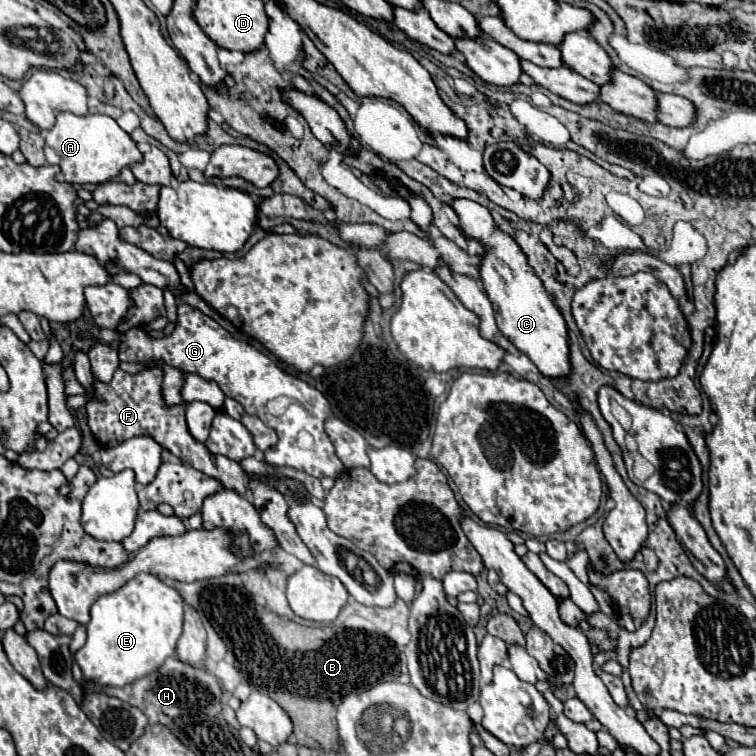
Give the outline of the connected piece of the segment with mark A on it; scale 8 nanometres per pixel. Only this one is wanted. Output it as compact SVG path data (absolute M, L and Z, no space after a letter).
M62 111L62 113L56 115L56 125L46 135L44 155L46 155L46 161L50 165L58 165L62 169L60 173L62 173L64 181L72 183L72 185L76 185L76 183L78 185L86 185L86 183L98 185L102 181L110 181L124 167L142 161L142 153L136 149L136 143L132 141L132 137L126 131L122 131L112 117L108 117L108 115L84 115L84 117L78 117L78 115L68 113L68 111Z

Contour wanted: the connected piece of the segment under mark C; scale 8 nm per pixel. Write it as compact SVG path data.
M454 199L450 203L460 221L460 231L464 239L474 239L484 247L482 263L480 263L480 281L494 305L496 323L502 333L512 341L512 345L530 357L530 361L540 369L546 377L564 377L570 373L568 361L568 327L552 303L544 283L530 267L528 257L514 237L500 231L490 211L470 199Z

